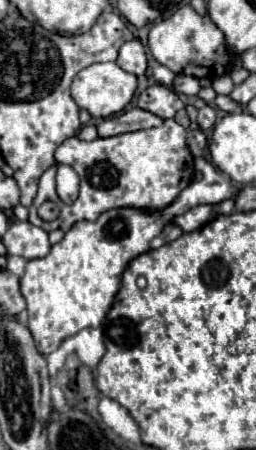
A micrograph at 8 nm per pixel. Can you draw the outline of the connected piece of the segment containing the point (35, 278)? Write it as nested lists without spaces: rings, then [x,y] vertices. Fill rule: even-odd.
[[[196,159],[200,163],[202,179],[192,181],[180,197],[158,213],[144,213],[136,209],[114,209],[102,213],[96,221],[76,223],[60,243],[42,259],[32,259],[26,265],[24,277],[20,277],[20,289],[26,299],[26,323],[34,337],[36,349],[42,355],[50,355],[60,343],[86,327],[100,327],[114,303],[114,297],[122,283],[122,273],[132,259],[148,251],[148,243],[162,231],[174,215],[188,211],[196,205],[218,205],[226,199],[238,197],[238,185],[226,179],[214,165]]]

